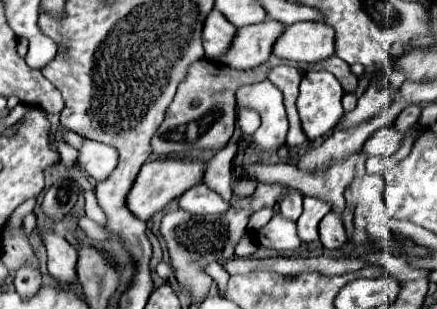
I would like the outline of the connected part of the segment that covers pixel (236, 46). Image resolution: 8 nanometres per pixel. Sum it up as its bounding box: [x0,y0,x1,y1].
[212,20,284,70]

